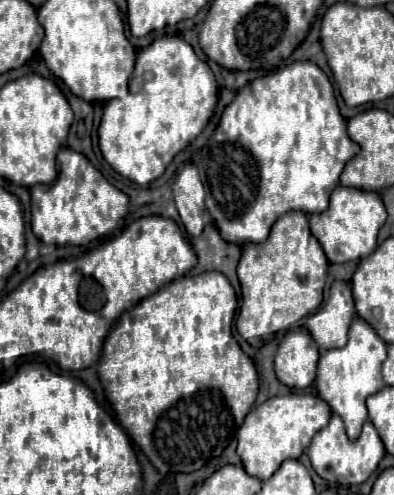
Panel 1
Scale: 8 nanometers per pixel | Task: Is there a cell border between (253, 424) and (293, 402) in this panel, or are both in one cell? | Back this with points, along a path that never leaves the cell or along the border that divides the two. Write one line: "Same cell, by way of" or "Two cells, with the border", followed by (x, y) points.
Same cell, by way of (263, 424)

